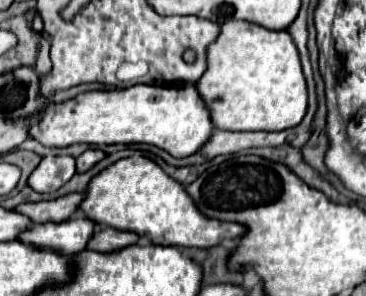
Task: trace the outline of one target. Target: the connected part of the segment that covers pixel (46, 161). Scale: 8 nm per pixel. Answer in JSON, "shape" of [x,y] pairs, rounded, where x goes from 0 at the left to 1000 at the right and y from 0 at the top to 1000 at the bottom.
{"shape":[[[126,527],[82,588],[77,622],[98,649],[153,649],[208,588],[208,541],[197,527]]]}

